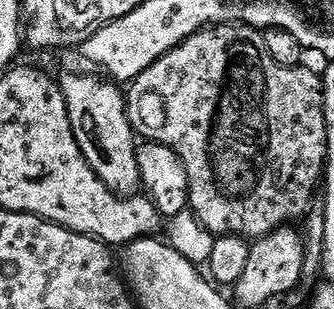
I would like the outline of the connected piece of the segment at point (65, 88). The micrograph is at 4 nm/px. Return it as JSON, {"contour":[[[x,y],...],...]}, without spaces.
{"contour":[[[70,72],[59,75],[58,81],[65,96],[74,137],[93,172],[118,195],[127,198],[137,195],[141,187],[138,144],[136,139],[134,140],[134,130],[126,110],[128,100],[125,93],[120,92],[121,87],[108,80],[103,83],[96,76]]]}

